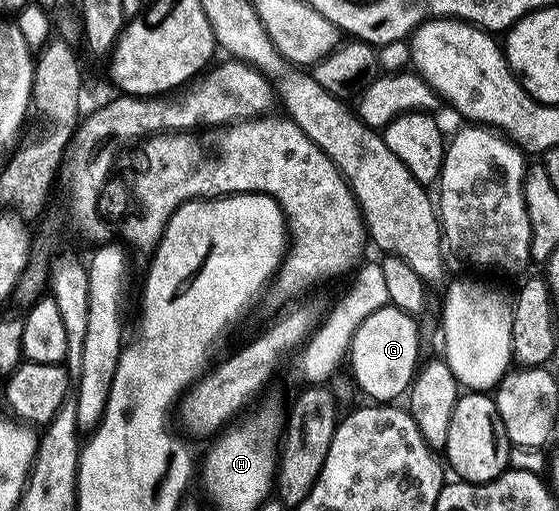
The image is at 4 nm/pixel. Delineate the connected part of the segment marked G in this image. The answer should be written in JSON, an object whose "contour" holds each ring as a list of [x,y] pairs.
{"contour":[[[386,308],[366,319],[352,341],[349,368],[359,389],[375,403],[395,403],[414,384],[421,368],[419,361],[419,324],[400,309]]]}

